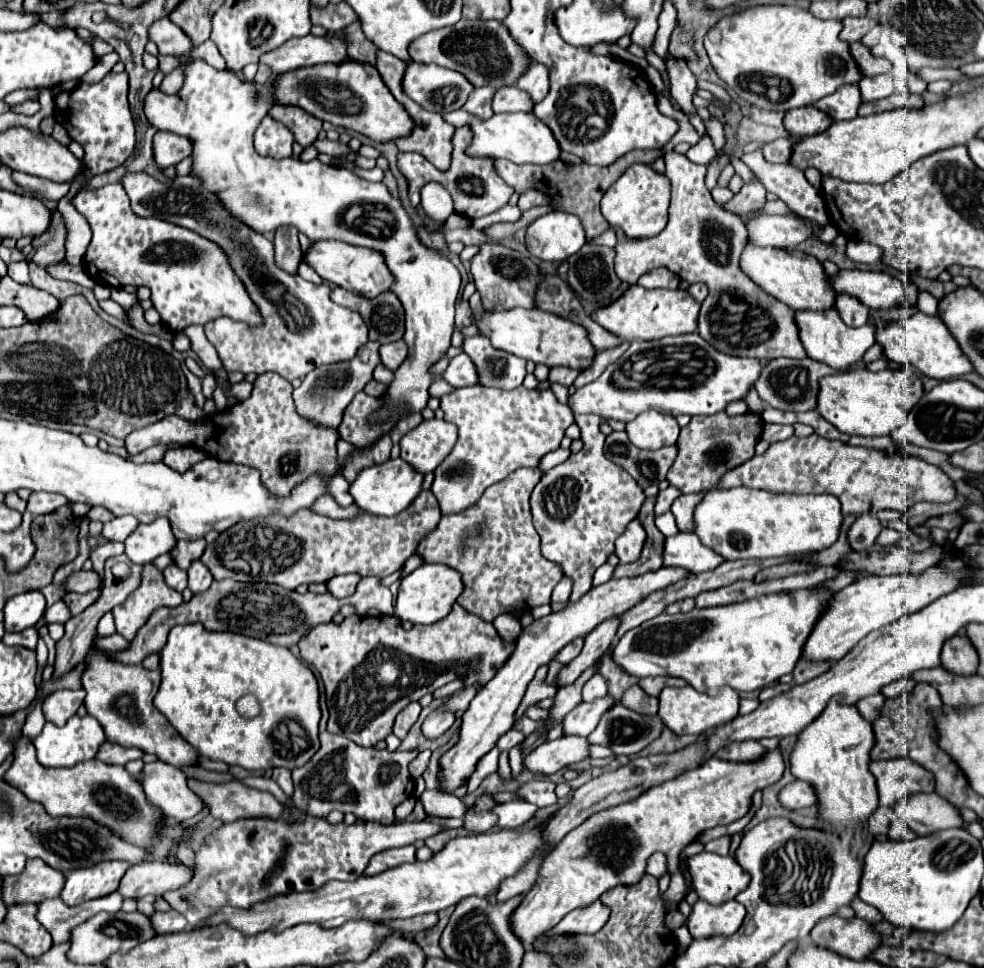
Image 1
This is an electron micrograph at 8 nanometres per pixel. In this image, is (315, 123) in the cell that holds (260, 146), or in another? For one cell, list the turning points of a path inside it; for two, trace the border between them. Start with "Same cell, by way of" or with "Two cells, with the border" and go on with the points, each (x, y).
Two cells, with the border (268, 115), (281, 122), (282, 125), (287, 126), (293, 133), (294, 141)

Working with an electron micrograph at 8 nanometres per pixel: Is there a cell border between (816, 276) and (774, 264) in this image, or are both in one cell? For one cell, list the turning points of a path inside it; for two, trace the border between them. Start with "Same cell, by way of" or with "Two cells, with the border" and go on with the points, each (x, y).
Same cell, by way of (795, 286)

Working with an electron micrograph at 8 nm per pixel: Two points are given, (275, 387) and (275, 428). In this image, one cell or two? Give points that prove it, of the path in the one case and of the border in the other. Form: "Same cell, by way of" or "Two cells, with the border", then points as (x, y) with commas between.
Same cell, by way of (277, 395), (290, 408), (282, 429)

